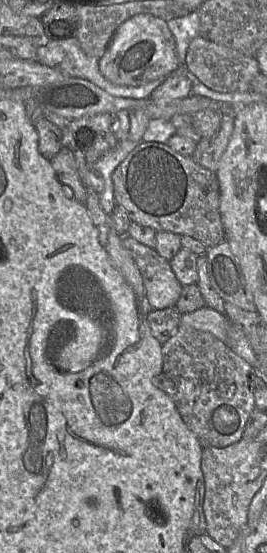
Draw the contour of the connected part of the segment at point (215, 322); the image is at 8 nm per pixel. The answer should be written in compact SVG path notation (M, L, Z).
M203 306L193 312L181 314L179 325L209 332L227 345L231 322L224 314L208 306Z

